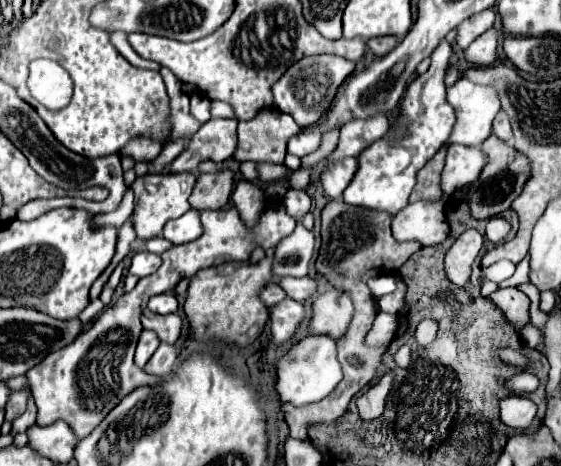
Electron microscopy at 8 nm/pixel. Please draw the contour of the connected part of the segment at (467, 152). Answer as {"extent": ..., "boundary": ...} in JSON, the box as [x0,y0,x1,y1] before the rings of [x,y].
{"extent":[440,145,486,195],"boundary":[[[450,145],[446,153],[446,165],[440,173],[440,189],[446,195],[460,191],[462,187],[474,183],[486,163],[482,149],[472,147],[466,149],[464,145]]]}

